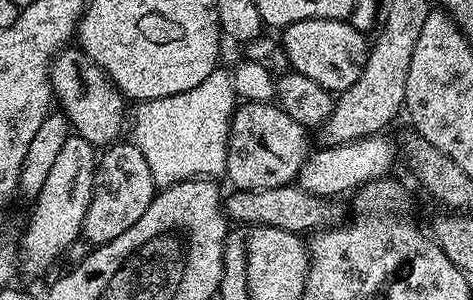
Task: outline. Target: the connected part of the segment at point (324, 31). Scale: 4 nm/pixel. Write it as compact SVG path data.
M308 18L292 22L281 29L280 39L284 54L288 54L290 68L304 74L304 78L312 78L312 82L320 82L320 86L324 86L332 94L346 92L348 86L352 86L356 78L360 78L366 65L367 37L346 20Z

